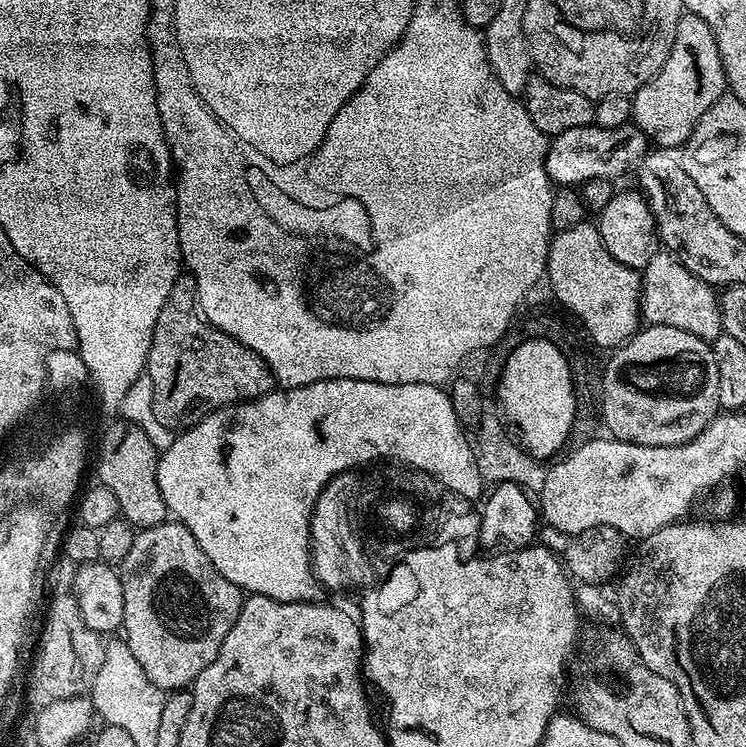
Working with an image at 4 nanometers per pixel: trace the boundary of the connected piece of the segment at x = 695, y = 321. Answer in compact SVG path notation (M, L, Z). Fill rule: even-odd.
M661 250L641 273L641 317L648 324L673 326L703 340L714 341L723 333L719 297L715 289L682 266L672 253Z

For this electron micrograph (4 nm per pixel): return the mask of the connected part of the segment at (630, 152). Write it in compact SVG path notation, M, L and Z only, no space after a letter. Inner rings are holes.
M635 123L623 124L621 128L600 128L598 125L578 126L565 130L548 140L546 170L556 186L581 186L591 180L612 180L628 167L639 165L650 151L650 141Z

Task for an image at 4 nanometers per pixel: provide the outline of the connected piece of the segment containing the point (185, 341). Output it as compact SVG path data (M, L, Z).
M190 274L176 279L162 314L158 314L146 373L154 386L154 413L173 430L191 428L211 412L245 400L257 400L274 388L272 371L257 352L220 328L212 327L200 315L196 283Z

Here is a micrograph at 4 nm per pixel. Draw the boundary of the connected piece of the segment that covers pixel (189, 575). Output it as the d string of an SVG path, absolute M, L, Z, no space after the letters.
M165 522L153 528L141 528L130 546L130 554L118 565L124 599L124 623L122 637L145 676L161 690L184 690L214 662L230 626L238 618L244 605L245 593L234 582L230 582L206 558L202 546L190 534L186 525L179 522Z

